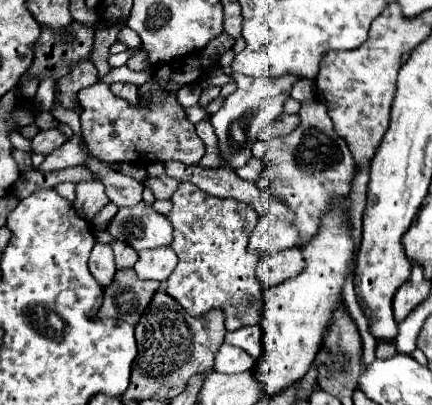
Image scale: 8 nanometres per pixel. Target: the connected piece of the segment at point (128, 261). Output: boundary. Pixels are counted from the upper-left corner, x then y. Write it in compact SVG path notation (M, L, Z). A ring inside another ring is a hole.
M114 240L110 246L112 246L112 250L114 250L114 258L116 258L116 268L118 268L118 270L122 270L122 268L132 268L132 266L136 264L138 254L136 254L134 248L130 248L128 244L118 242L118 240Z

